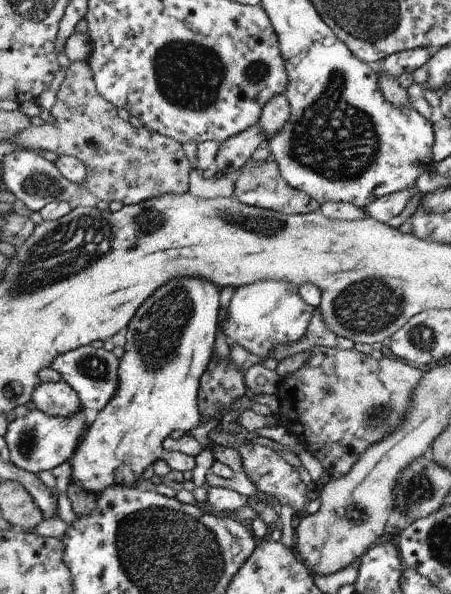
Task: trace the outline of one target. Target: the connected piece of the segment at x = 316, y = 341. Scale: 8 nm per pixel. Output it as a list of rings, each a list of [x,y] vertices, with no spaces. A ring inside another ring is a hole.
[[[314,308],[313,316],[309,320],[309,326],[303,334],[303,338],[299,342],[293,342],[293,344],[285,344],[285,346],[277,346],[273,348],[273,352],[269,354],[269,357],[273,360],[280,361],[286,356],[293,356],[293,354],[299,354],[299,352],[305,352],[305,350],[311,349],[313,346],[323,346],[324,348],[335,349],[352,349],[354,343],[335,336],[333,332],[329,332],[319,316],[319,311]]]

